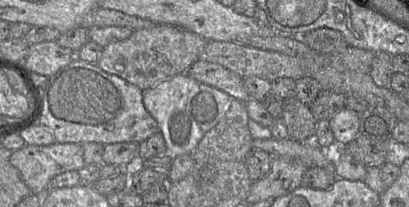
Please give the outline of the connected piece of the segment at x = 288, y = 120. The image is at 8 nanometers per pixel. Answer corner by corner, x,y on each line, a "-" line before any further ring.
296,97
284,100
281,118
286,125
290,138
299,142
312,140
318,121
312,114
310,106

